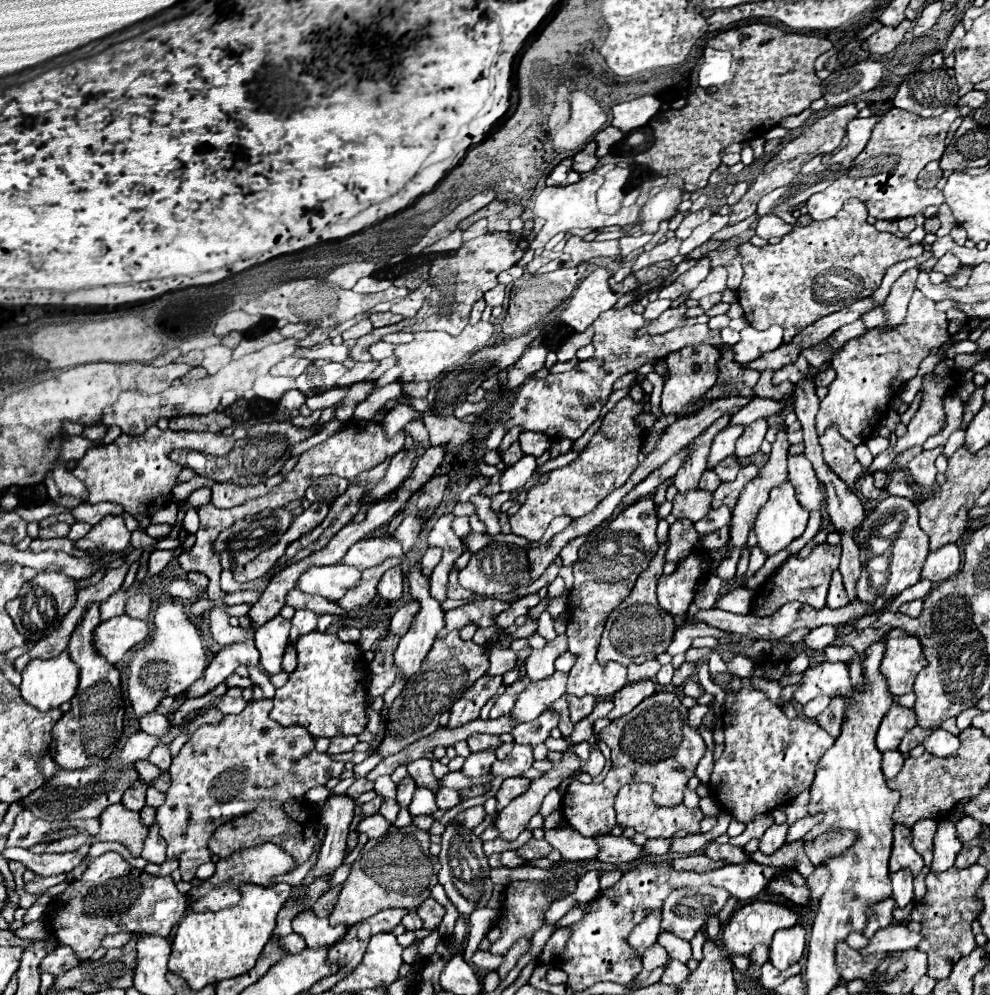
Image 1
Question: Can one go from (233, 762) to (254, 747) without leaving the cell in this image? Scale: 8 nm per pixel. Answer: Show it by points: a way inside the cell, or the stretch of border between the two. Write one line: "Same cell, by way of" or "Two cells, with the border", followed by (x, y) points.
Same cell, by way of (242, 754)

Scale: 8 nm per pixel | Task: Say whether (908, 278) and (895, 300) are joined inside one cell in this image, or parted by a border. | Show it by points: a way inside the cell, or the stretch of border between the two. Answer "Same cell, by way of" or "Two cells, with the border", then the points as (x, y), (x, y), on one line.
Same cell, by way of (896, 287)

